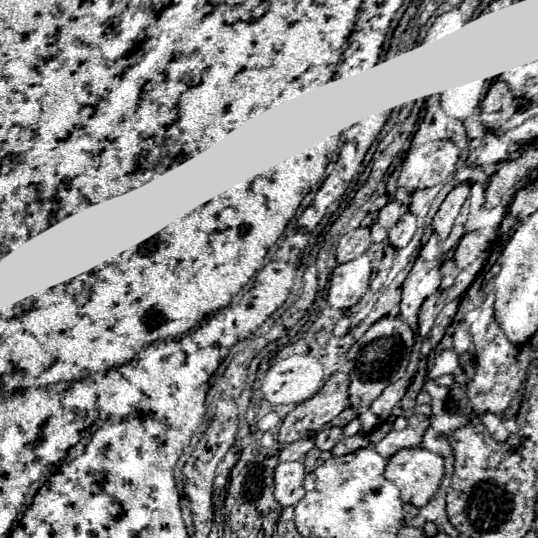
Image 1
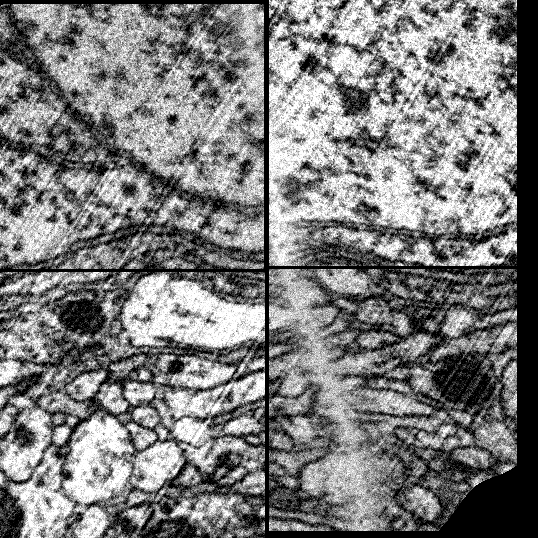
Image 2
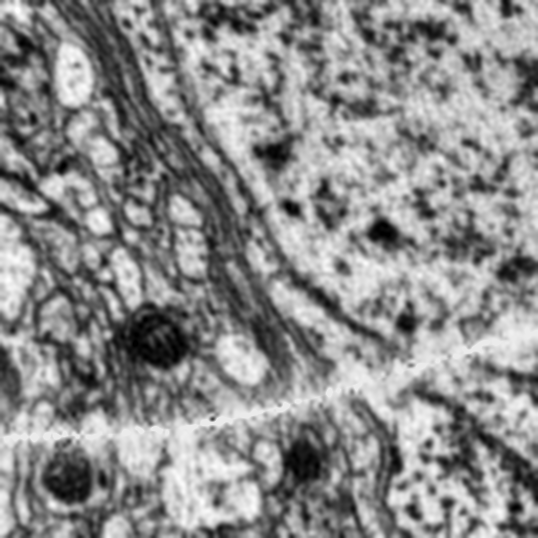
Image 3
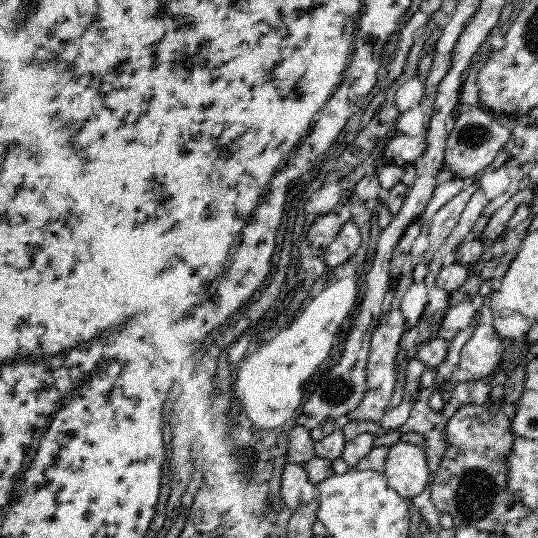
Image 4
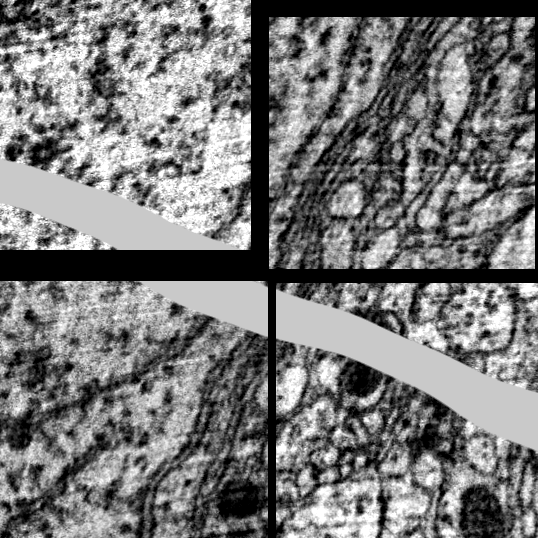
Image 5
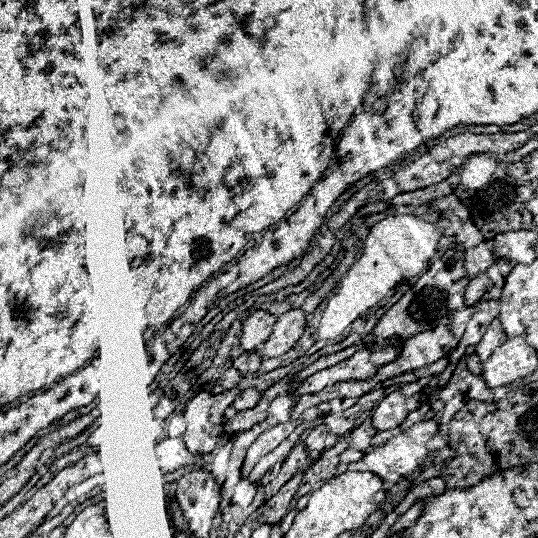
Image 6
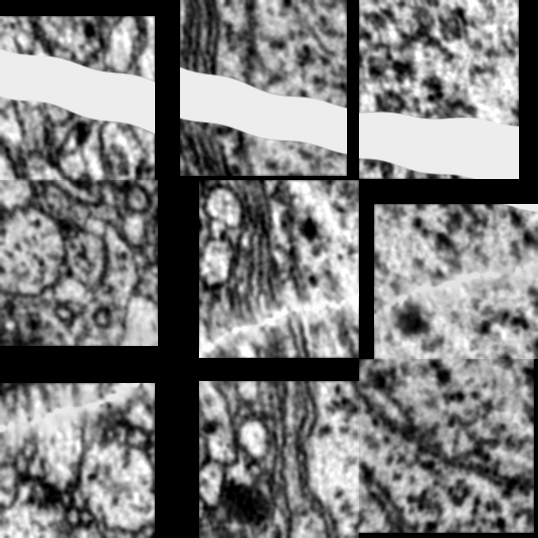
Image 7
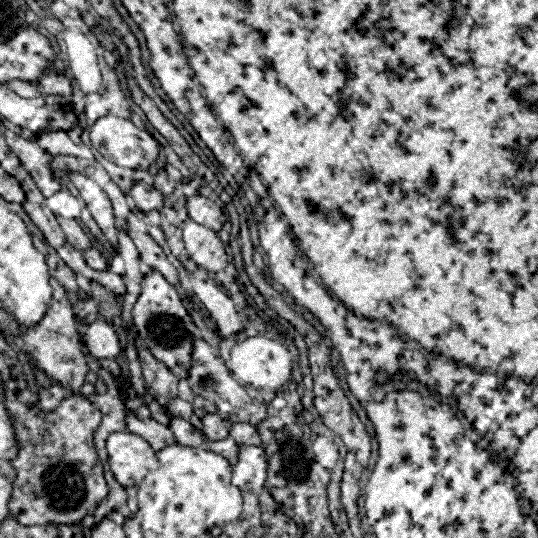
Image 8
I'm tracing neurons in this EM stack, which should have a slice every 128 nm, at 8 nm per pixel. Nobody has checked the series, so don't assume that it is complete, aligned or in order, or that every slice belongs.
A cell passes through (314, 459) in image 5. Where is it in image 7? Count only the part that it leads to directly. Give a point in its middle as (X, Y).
(139, 417)

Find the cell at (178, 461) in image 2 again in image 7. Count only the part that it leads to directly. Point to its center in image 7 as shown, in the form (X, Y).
(59, 444)

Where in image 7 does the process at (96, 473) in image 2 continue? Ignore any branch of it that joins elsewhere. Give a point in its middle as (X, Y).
(117, 482)

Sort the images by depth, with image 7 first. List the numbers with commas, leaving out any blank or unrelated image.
7, 5, 3, 1, 8, 6, 4, 2

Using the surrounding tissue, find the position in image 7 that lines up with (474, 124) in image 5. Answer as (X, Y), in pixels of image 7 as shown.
(95, 56)

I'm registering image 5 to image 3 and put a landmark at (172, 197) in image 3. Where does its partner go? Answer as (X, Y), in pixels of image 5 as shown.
(357, 188)

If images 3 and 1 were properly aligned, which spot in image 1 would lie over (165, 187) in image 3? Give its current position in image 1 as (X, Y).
(374, 217)

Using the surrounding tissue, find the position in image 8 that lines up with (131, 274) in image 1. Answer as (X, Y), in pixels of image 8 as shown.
(414, 257)

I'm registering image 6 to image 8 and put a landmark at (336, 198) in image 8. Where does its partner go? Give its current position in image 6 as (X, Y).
(219, 209)

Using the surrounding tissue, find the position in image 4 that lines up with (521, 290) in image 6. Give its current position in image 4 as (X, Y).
(339, 484)

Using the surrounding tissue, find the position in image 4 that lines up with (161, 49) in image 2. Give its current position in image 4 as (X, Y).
(30, 246)

